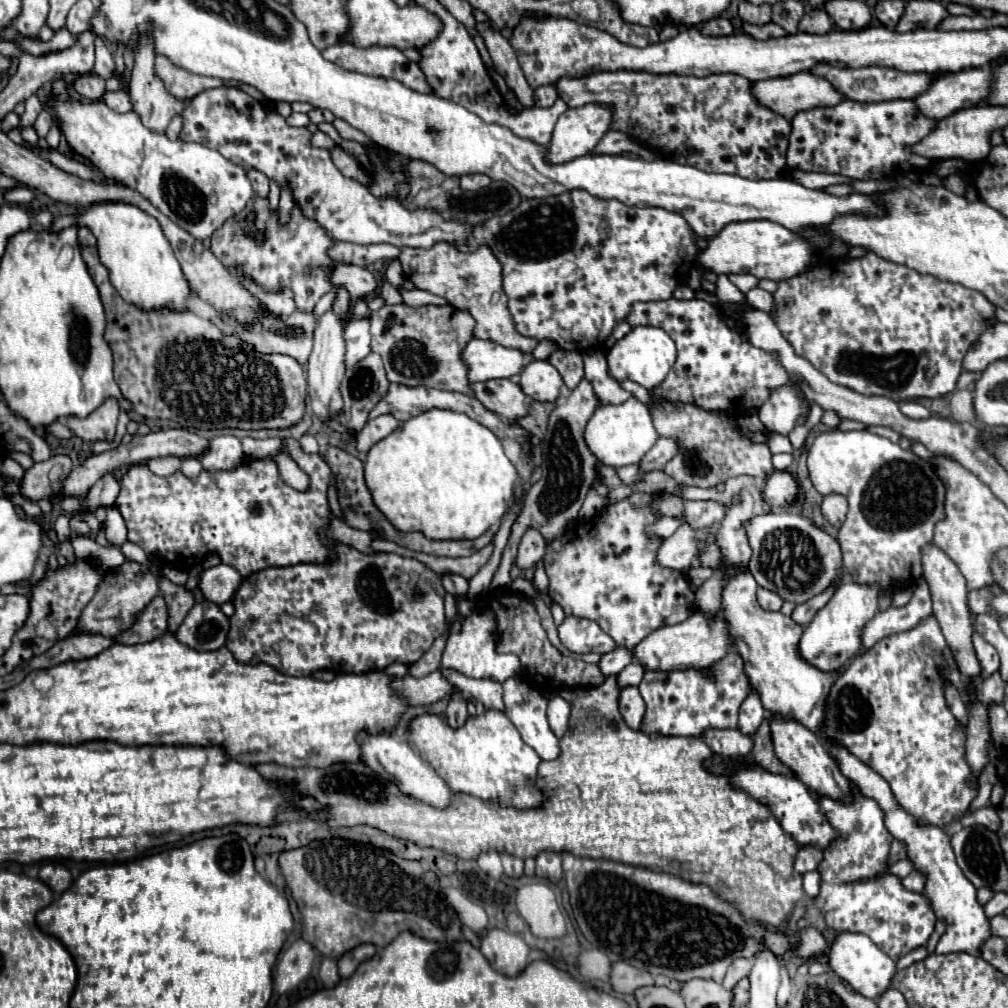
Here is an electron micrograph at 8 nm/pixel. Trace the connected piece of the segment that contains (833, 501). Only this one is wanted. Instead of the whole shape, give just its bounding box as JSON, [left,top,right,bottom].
[821,494,847,530]

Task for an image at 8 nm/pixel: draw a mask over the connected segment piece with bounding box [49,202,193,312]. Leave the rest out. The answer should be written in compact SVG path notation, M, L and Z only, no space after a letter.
M105 202L89 206L80 215L55 217L49 229L58 232L74 224L87 226L95 234L101 262L109 270L111 284L117 288L125 302L131 302L145 312L165 308L175 312L187 310L193 292L157 220L133 204Z

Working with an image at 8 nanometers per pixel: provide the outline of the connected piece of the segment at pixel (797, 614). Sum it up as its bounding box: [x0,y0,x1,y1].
[791,588,833,626]

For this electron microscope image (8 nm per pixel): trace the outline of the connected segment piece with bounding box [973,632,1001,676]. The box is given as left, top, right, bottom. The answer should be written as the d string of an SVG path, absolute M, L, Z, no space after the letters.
M975 632L975 636L973 636L973 640L975 640L975 648L977 648L977 656L979 656L979 660L981 660L981 668L983 668L983 672L985 672L985 676L991 676L991 674L995 674L997 670L999 670L999 654L997 654L997 650L991 646L991 644L987 644L977 632Z

